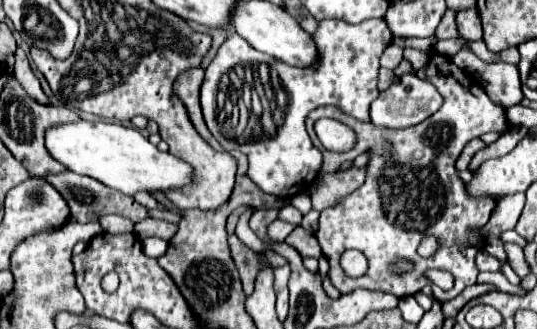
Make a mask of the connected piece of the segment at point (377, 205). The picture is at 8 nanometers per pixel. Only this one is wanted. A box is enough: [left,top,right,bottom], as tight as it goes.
[307,36,505,302]

